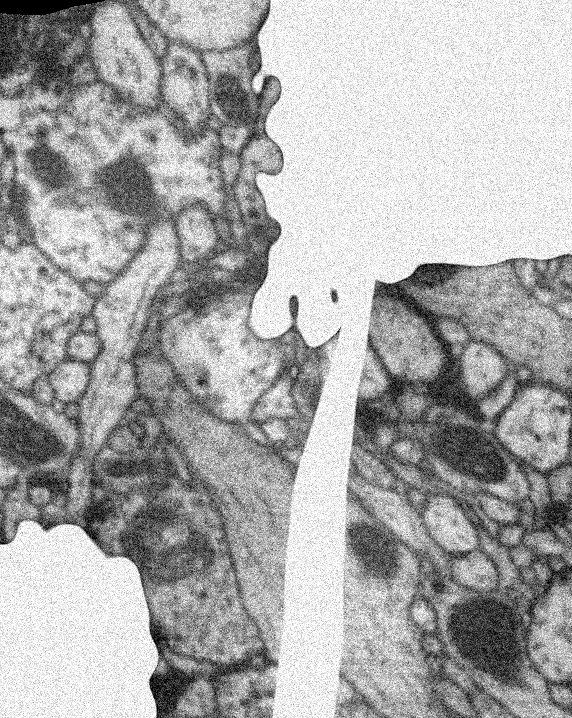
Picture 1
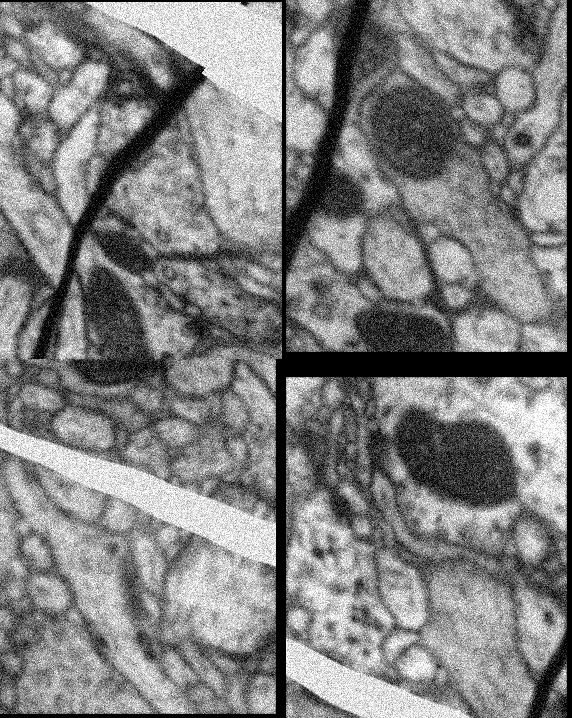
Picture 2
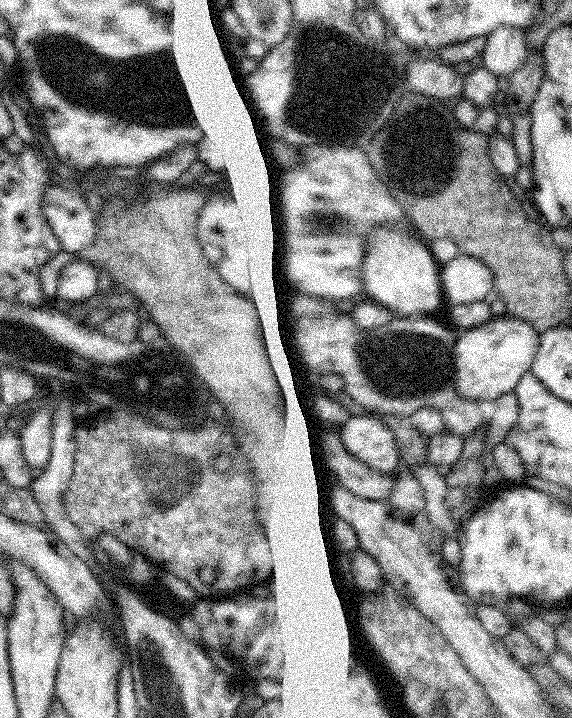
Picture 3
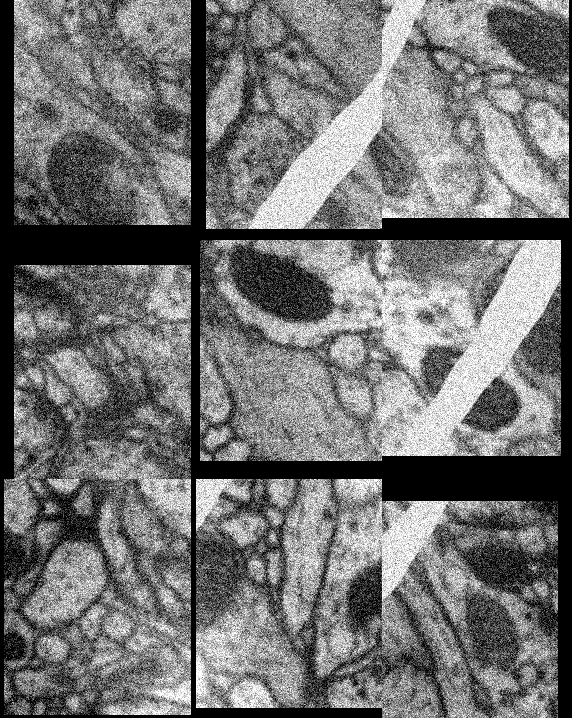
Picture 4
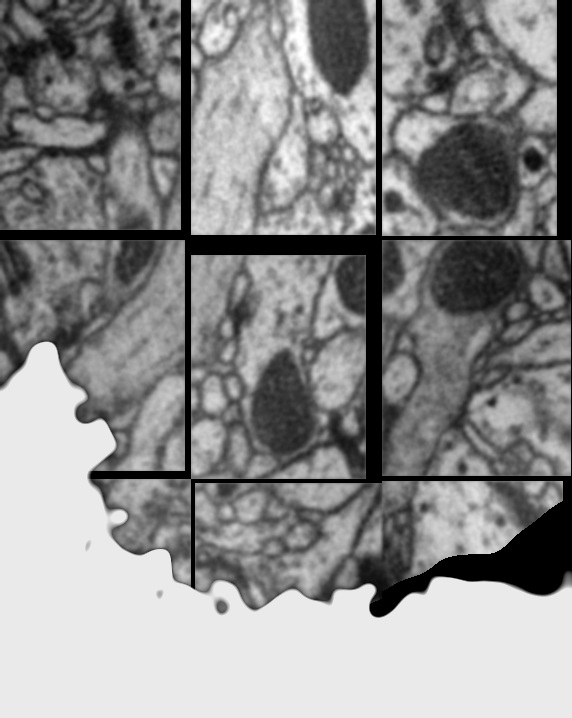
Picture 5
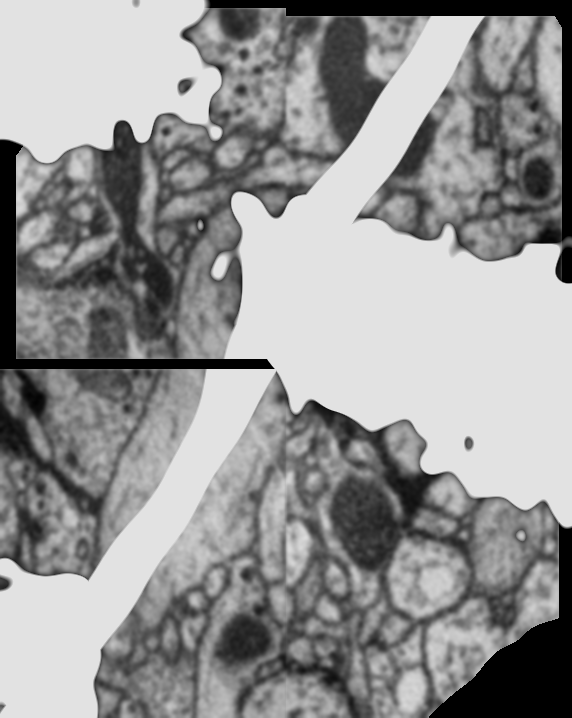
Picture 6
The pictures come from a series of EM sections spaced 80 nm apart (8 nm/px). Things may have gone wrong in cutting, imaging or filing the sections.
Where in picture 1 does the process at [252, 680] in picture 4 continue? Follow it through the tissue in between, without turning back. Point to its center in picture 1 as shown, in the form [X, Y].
[480, 369]

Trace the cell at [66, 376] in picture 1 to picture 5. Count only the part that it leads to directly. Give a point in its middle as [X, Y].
[173, 83]

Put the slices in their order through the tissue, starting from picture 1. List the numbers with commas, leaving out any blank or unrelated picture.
1, 6, 3, 2, 5, 4

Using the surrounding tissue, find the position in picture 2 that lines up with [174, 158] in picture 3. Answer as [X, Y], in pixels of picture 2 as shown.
[489, 540]

